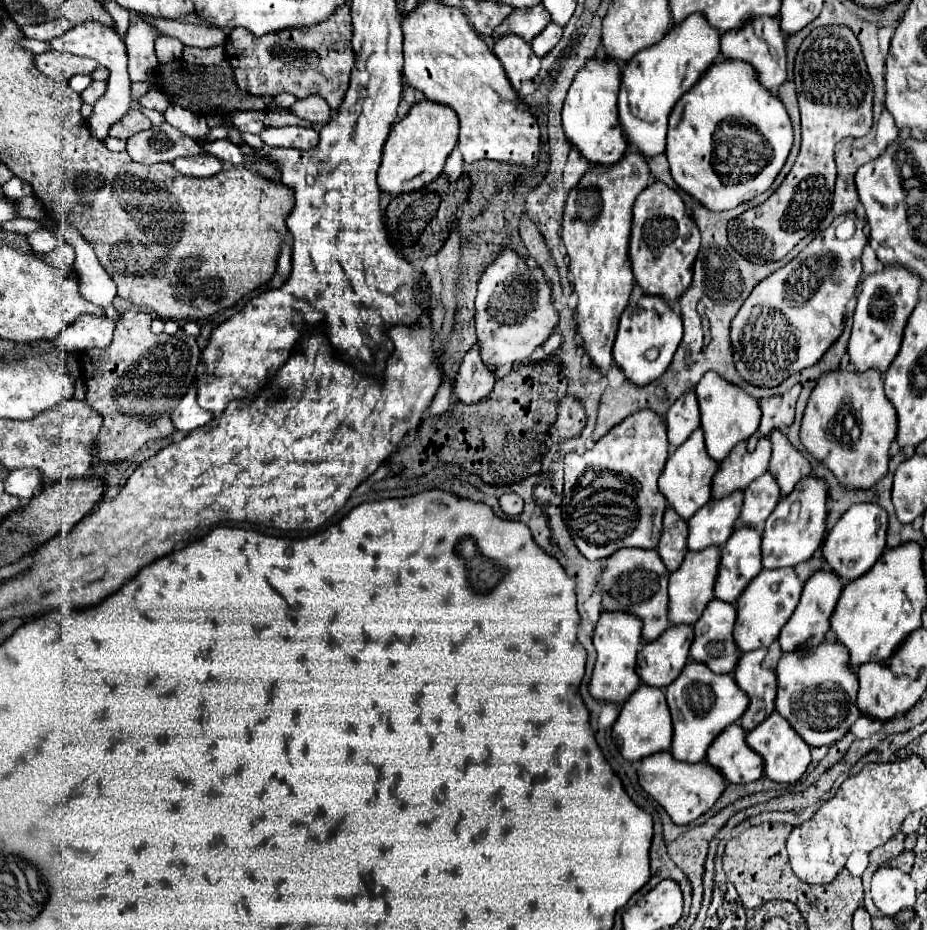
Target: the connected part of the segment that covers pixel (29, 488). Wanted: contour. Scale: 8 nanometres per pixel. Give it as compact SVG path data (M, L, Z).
M19 468L11 470L5 478L5 490L23 502L35 496L35 492L41 488L41 472L37 468Z

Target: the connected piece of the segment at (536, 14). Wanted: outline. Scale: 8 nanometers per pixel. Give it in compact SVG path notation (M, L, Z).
M543 4L539 6L531 6L531 10L515 10L511 16L505 18L503 24L497 26L493 40L499 40L503 36L515 34L519 38L523 38L527 44L531 44L531 40L551 22L547 8Z

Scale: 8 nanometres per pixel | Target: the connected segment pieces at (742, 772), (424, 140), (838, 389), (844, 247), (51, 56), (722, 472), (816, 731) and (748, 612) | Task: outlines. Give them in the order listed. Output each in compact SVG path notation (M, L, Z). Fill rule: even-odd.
M739 724L727 726L707 750L707 762L715 766L727 782L749 784L763 776L763 758L745 742L745 730Z
M429 100L415 104L409 114L391 128L391 134L385 142L383 162L377 174L383 196L395 198L423 190L427 184L431 184L441 174L451 150L457 146L457 134L459 120L451 108Z
M835 370L819 378L807 402L803 424L801 424L801 444L807 448L807 452L813 458L827 464L827 468L835 474L839 484L851 490L869 490L887 474L889 446L897 434L895 422L897 422L895 408L891 406L891 402L883 392L883 376L877 370L867 370L863 374L857 372L839 374L839 370Z
M855 214L835 218L795 260L753 288L731 322L733 362L745 382L775 388L791 374L817 364L841 336L845 304L853 298L861 280L861 252L867 244L863 226L865 222ZM845 218L851 218L857 230L849 240L839 240L835 228Z
M51 48L43 54L35 54L35 66L41 74L53 80L69 80L75 74L91 74L95 68L99 68L99 62Z
M761 438L753 452L747 450L745 442L735 446L735 450L719 464L717 474L713 476L713 498L725 498L735 490L745 490L755 478L767 472L771 458L769 438Z
M821 642L819 646L803 648L801 652L795 650L783 654L775 676L775 712L779 712L793 726L807 746L829 746L837 742L859 718L859 710L855 706L859 682L849 670L847 650L839 642Z
M793 568L763 570L751 580L751 584L743 590L737 600L737 622L733 628L733 638L741 652L767 648L771 642L777 640L781 628L787 624L795 606L799 604L801 588L803 582L797 578Z

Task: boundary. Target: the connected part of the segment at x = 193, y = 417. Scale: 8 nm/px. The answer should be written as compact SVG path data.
M197 382L191 384L191 390L187 390L187 396L183 396L179 406L171 412L171 420L173 420L175 428L185 430L185 432L205 426L207 422L211 422L211 418L213 418L213 414L209 410L203 410L197 404Z

